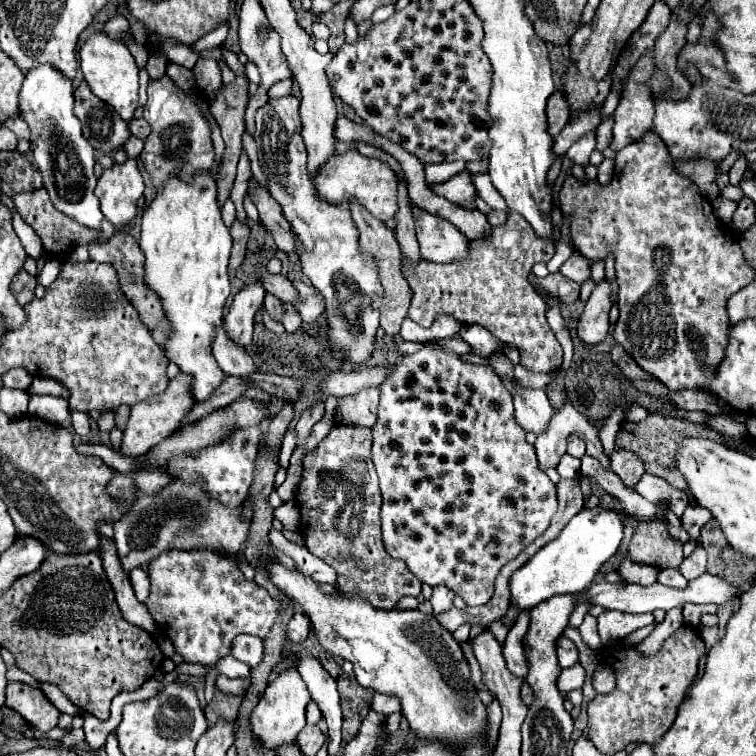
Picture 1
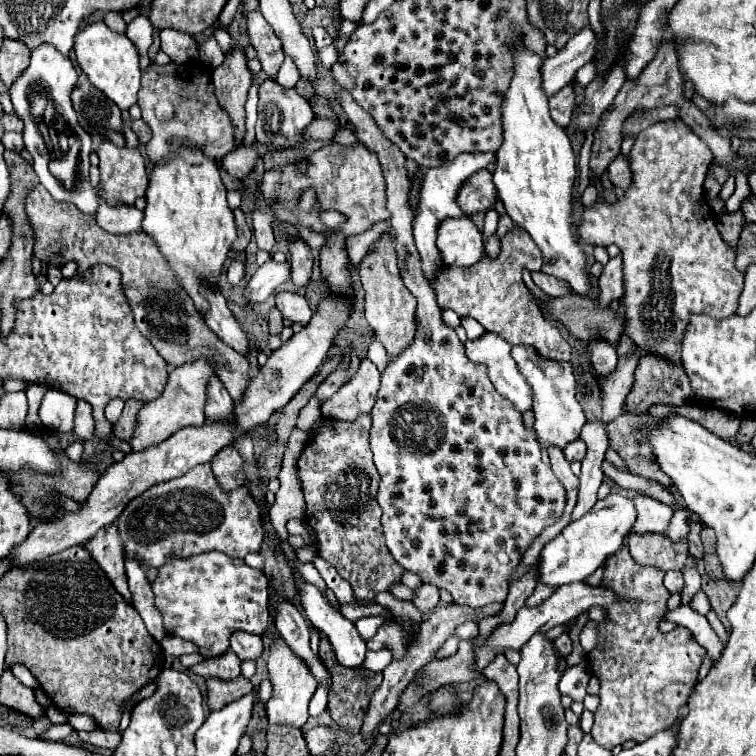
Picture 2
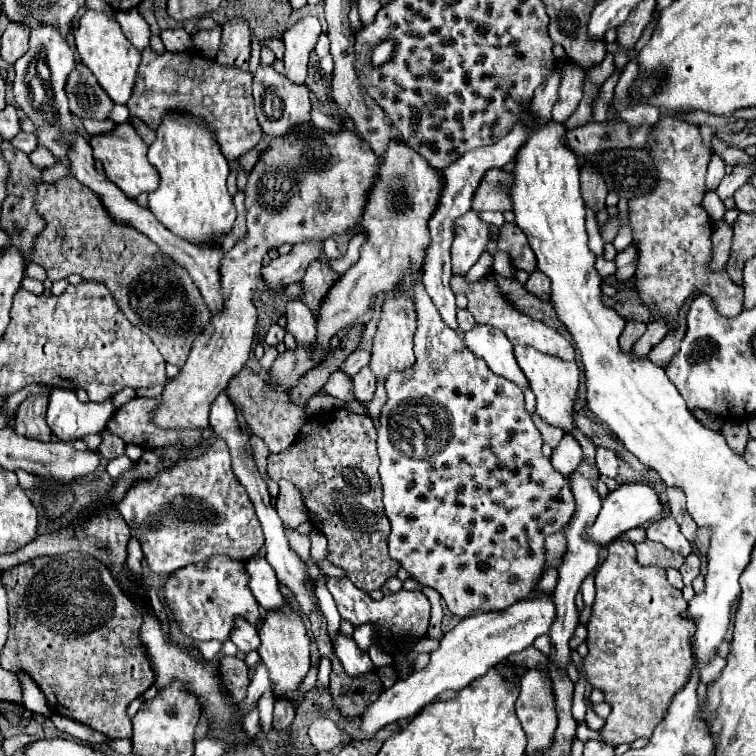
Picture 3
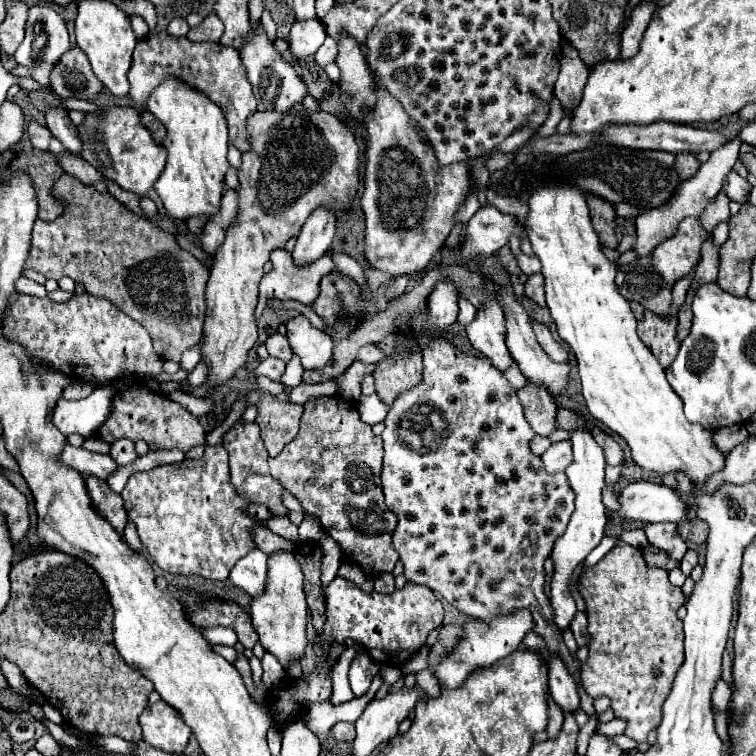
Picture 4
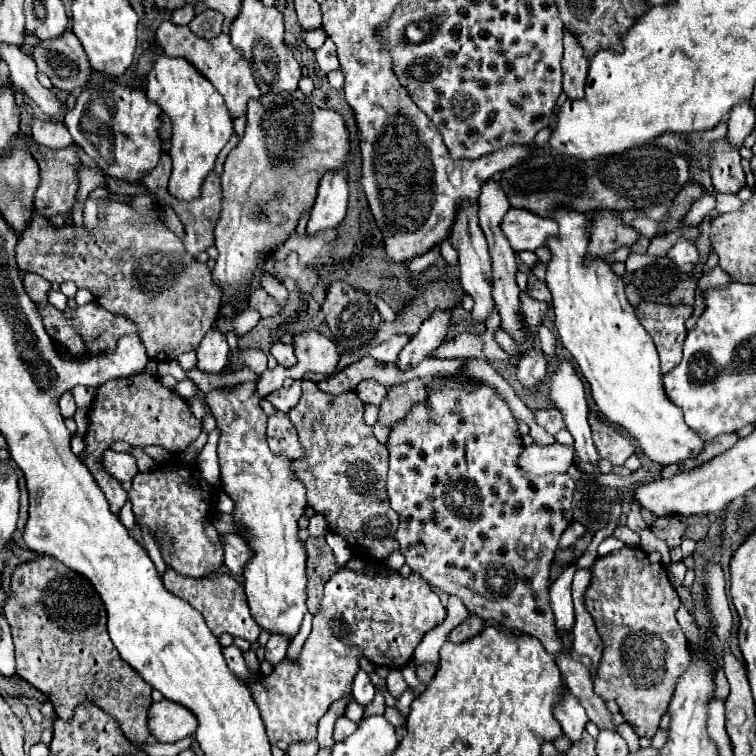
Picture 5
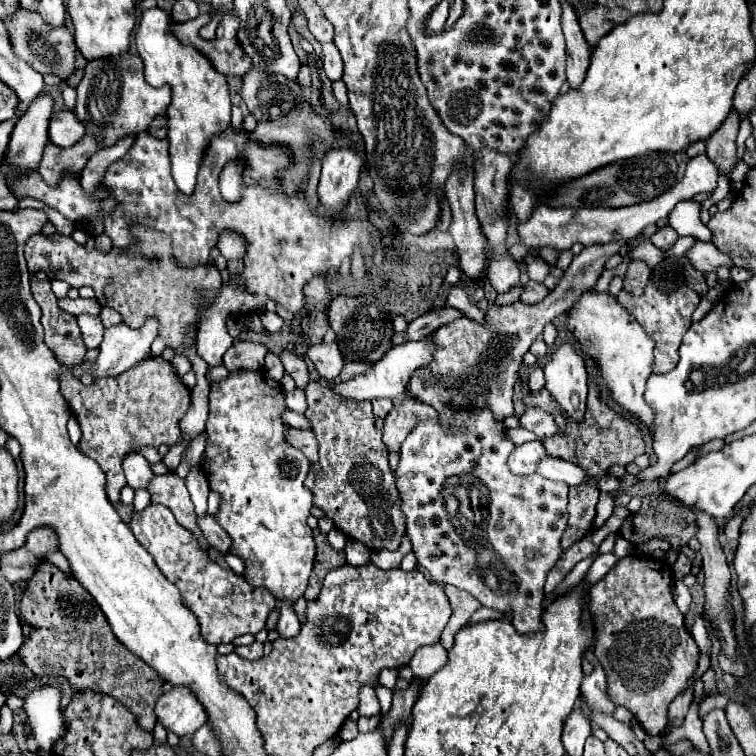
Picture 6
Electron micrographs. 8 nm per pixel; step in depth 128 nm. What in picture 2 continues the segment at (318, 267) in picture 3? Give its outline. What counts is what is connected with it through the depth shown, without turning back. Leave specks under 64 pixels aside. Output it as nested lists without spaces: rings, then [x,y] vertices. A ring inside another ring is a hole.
[[[302,238],[290,240],[290,264],[292,264],[292,282],[296,288],[306,288],[312,280],[314,256]]]

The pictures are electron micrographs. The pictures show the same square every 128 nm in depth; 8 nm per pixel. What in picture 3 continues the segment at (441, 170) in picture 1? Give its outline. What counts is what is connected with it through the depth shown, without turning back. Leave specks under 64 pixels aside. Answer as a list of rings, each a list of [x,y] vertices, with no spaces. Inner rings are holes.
[[[516,124],[512,128],[512,132],[508,136],[504,136],[502,140],[498,140],[496,144],[490,144],[488,148],[476,148],[476,150],[468,150],[464,156],[460,156],[456,162],[452,162],[448,168],[444,168],[440,172],[442,176],[442,190],[440,190],[440,200],[436,204],[436,210],[432,212],[432,218],[428,220],[428,230],[430,230],[430,244],[426,248],[424,254],[424,264],[422,264],[422,282],[426,286],[428,296],[432,298],[432,302],[436,304],[440,316],[444,318],[444,322],[448,326],[452,326],[454,330],[458,330],[456,324],[456,296],[450,290],[450,276],[452,276],[452,268],[450,268],[450,244],[452,244],[452,224],[456,218],[464,216],[464,212],[470,210],[472,204],[472,192],[476,192],[476,184],[480,184],[484,172],[488,172],[490,168],[502,168],[506,166],[518,152],[518,148],[524,144],[526,140],[526,126],[524,124]]]

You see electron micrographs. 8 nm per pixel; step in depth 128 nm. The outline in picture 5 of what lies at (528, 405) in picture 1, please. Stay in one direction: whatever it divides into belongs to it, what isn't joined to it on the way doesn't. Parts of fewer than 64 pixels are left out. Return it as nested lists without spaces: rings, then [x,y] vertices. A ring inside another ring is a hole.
[[[462,204],[460,206],[460,212],[456,216],[456,228],[452,228],[450,240],[458,250],[462,288],[474,298],[472,318],[474,318],[474,322],[486,322],[486,318],[494,310],[494,300],[492,300],[492,262],[490,262],[490,256],[488,256],[484,232],[478,226],[478,206],[476,204]]]

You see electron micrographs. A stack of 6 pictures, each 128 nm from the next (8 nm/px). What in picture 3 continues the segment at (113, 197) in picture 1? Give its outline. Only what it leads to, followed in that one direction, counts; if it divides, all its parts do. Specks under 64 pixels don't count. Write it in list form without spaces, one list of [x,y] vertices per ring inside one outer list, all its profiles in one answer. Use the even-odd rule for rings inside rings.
[[[124,122],[118,124],[114,128],[114,132],[110,134],[102,134],[102,136],[94,136],[90,140],[92,148],[94,148],[94,158],[102,162],[106,176],[128,196],[128,198],[136,198],[142,192],[152,192],[156,190],[158,184],[158,176],[156,170],[152,170],[152,164],[148,164],[146,152],[148,146],[142,142],[142,138],[136,134],[136,130],[132,128],[132,124]]]

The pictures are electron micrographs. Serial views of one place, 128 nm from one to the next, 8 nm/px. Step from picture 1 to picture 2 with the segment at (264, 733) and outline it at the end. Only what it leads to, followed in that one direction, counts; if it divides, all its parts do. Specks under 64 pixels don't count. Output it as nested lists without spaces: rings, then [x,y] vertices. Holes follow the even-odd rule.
[[[276,636],[272,646],[270,646],[268,680],[272,682],[272,696],[266,702],[268,722],[302,728],[308,720],[308,702],[310,702],[312,694],[316,692],[318,684],[316,684],[316,680],[312,680],[312,674],[308,672],[308,666],[288,646],[284,646],[284,640],[280,640],[280,636]]]

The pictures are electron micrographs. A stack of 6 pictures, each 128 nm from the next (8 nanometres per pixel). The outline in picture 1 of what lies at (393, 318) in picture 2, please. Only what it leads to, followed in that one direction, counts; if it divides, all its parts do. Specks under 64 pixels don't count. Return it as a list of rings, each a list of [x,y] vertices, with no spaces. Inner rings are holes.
[[[350,200],[350,212],[352,212],[352,220],[354,220],[354,224],[356,224],[358,232],[360,232],[360,248],[364,252],[372,254],[374,260],[378,262],[378,276],[380,276],[380,284],[384,288],[384,294],[380,298],[376,298],[374,304],[380,310],[380,326],[386,330],[386,334],[398,336],[400,324],[402,324],[402,320],[406,318],[406,312],[408,312],[412,290],[408,288],[408,282],[404,282],[404,276],[400,272],[402,254],[400,254],[396,236],[394,236],[394,232],[390,228],[386,228],[386,224],[382,220],[376,220],[356,200]]]

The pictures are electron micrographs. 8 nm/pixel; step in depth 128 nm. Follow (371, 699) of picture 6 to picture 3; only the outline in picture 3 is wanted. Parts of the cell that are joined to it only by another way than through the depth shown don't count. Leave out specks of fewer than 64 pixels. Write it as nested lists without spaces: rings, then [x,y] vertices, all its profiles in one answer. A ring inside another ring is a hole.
[[[338,632],[334,638],[334,652],[350,676],[364,676],[374,670],[374,664],[370,660],[368,652],[360,650],[352,636]]]

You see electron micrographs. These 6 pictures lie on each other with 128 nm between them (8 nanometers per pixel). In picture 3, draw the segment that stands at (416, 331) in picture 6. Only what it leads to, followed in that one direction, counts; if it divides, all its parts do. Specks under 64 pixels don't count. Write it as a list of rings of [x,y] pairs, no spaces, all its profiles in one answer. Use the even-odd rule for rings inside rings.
[[[354,350],[350,354],[350,358],[346,360],[346,364],[342,364],[338,370],[344,372],[346,376],[354,376],[362,366],[366,366],[370,362],[370,352],[364,352],[364,350]]]

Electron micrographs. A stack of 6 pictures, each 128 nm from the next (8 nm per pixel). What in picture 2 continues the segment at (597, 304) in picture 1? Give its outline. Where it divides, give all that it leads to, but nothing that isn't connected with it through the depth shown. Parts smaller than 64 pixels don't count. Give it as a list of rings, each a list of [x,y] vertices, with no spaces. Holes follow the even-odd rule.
[[[620,254],[612,258],[598,278],[600,294],[598,294],[598,308],[608,308],[612,300],[618,300],[624,292],[624,280],[622,280],[622,260]]]

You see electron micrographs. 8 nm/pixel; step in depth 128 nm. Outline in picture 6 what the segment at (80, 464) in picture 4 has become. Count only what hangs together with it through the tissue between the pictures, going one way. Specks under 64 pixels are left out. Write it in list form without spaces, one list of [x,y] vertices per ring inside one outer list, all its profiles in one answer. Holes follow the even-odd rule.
[[[138,452],[124,456],[122,468],[124,468],[124,476],[126,476],[126,482],[130,488],[148,486],[148,478],[152,478],[152,470],[150,470],[150,462],[144,456],[140,456]]]

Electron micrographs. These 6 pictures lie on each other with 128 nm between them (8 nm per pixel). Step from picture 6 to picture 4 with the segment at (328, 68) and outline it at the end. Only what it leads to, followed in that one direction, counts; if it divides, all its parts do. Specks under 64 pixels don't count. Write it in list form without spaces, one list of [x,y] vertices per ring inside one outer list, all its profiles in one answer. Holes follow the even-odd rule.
[[[326,36],[326,40],[324,40],[324,44],[318,48],[318,52],[316,52],[316,62],[318,62],[318,66],[326,66],[326,64],[330,64],[330,62],[334,62],[334,54],[338,52],[338,48],[336,48],[336,40],[332,38],[332,36]]]

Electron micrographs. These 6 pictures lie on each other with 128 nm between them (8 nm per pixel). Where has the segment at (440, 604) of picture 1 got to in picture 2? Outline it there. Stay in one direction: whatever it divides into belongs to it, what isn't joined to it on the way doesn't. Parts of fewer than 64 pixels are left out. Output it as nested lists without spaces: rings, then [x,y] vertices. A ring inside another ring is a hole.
[[[422,584],[416,590],[416,598],[412,602],[420,608],[420,612],[430,612],[440,602],[440,588],[436,588],[434,584]]]

